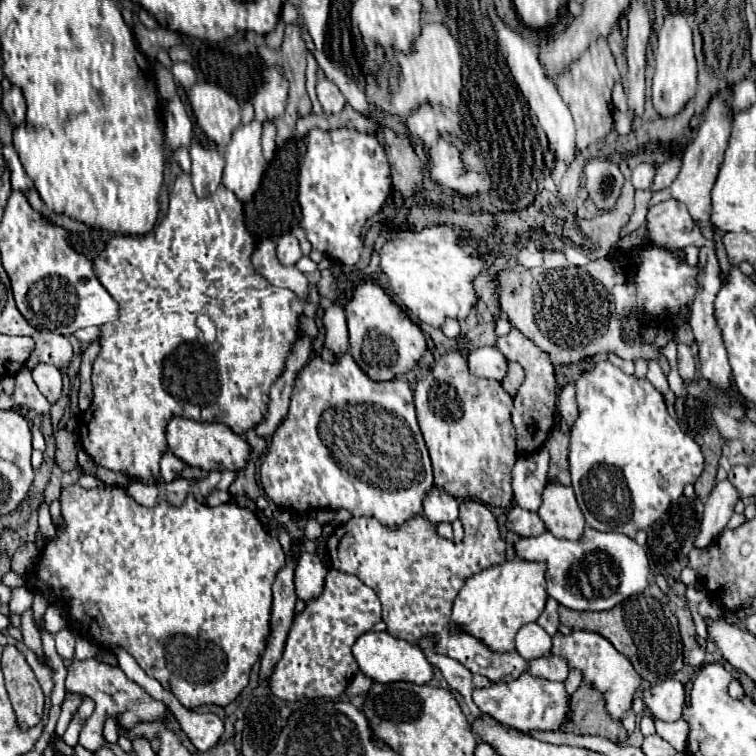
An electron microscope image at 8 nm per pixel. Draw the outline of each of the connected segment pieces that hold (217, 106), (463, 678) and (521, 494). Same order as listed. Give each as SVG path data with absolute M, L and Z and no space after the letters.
M196 83L188 91L188 101L198 127L208 139L224 149L230 141L232 129L240 125L240 105L236 97L218 85Z
M432 637L424 639L424 645L420 645L422 651L426 653L426 657L432 661L434 667L438 667L438 669L442 671L444 679L448 681L448 685L464 695L464 699L466 699L466 703L468 703L468 707L470 707L470 713L472 713L472 715L480 715L478 707L470 701L470 693L472 693L472 689L474 689L474 685L472 685L472 673L470 673L464 665L460 665L458 661L434 653L434 649L432 649L430 643L432 643Z
M542 445L538 451L522 455L512 469L512 487L518 507L538 511L542 505L542 491L546 487L548 449Z

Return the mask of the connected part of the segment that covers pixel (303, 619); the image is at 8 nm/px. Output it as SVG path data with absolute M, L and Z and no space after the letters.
M330 569L322 595L306 603L306 609L294 617L282 659L274 665L268 679L270 691L284 701L298 701L304 697L338 699L352 675L358 673L358 663L352 657L352 645L378 621L378 595L358 577Z

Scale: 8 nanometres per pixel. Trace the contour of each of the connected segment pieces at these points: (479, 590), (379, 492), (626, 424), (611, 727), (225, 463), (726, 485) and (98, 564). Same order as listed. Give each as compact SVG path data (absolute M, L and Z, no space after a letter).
M514 559L492 565L466 579L454 601L452 629L464 629L474 637L480 637L492 651L512 651L518 629L540 617L546 599L546 563Z
M350 353L334 363L314 357L294 379L288 415L270 439L270 453L262 461L260 479L264 493L278 507L300 513L326 507L346 509L356 517L374 517L384 525L400 525L400 521L422 513L422 497L434 479L408 383L370 379Z
M600 361L600 363L596 363L596 367L592 371L584 371L580 375L580 379L576 381L576 399L578 399L578 417L570 429L570 475L572 475L572 489L576 493L578 507L582 509L586 523L590 527L594 527L598 531L614 531L614 533L624 533L628 537L636 537L636 533L640 529L650 529L666 513L670 503L674 503L682 497L682 491L688 483L694 483L700 477L700 473L704 469L704 457L702 457L700 445L680 429L678 421L674 421L668 415L662 393L646 377L638 379L634 375L626 375L622 369L614 367L610 361Z
M582 681L578 691L572 695L572 713L564 731L576 735L602 735L616 743L624 743L628 739L622 721L612 719L606 711L604 695L586 681Z
M174 417L166 429L166 441L168 441L168 449L178 459L182 459L186 465L200 467L206 471L212 471L212 469L242 471L248 461L248 455L250 455L246 439L242 439L232 429L228 429L226 425L220 425L220 423L198 423L192 419Z
M728 479L716 483L714 491L710 493L710 497L706 501L702 529L700 529L700 537L696 539L696 547L706 547L710 541L720 537L722 529L726 527L728 519L734 513L734 505L738 499L740 499L740 495Z
M70 485L62 489L62 515L66 521L66 531L58 531L56 541L48 543L46 549L40 553L38 563L32 571L28 571L30 583L38 591L48 591L56 601L66 605L66 613L70 615L72 621L80 623L80 635L90 637L98 647L108 647L108 645L120 645L124 647L136 663L146 671L146 675L158 679L162 685L168 683L172 693L178 697L178 701L192 709L204 703L214 703L226 707L230 701L234 701L240 691L248 685L250 669L252 665L262 657L266 649L266 639L270 635L270 613L272 613L272 583L278 573L278 569L284 565L286 555L278 543L276 537L272 537L266 527L258 521L258 517L246 509L240 507L232 501L218 505L218 507L208 507L204 503L198 503L192 495L186 497L186 501L180 507L170 505L168 501L162 501L154 507L144 507L138 505L124 489L106 489L106 487L94 487L94 489L82 489L80 485Z

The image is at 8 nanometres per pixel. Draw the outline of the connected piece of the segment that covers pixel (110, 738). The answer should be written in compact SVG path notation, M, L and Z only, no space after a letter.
M112 717L106 719L106 725L104 725L104 739L106 739L106 743L112 743L112 745L118 743L118 729L116 729L116 723L114 723Z

